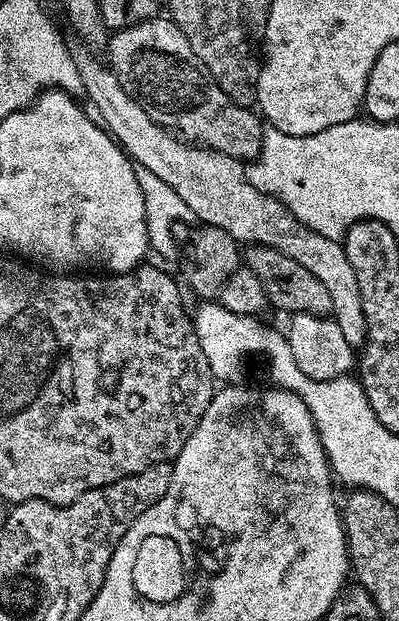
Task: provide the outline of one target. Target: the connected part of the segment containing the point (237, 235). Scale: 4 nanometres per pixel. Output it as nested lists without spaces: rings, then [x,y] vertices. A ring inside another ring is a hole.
[[[80,53],[75,60],[81,72],[82,93],[86,100],[98,105],[105,116],[107,133],[122,146],[128,158],[136,166],[149,168],[153,176],[165,180],[165,184],[169,184],[169,188],[173,188],[173,192],[185,200],[188,211],[199,217],[202,225],[221,228],[240,244],[273,248],[297,260],[301,268],[309,268],[309,272],[313,272],[313,276],[325,284],[331,301],[331,314],[345,340],[349,340],[353,348],[362,347],[367,337],[365,312],[361,308],[357,278],[353,276],[353,266],[345,256],[342,241],[321,236],[321,232],[313,232],[313,228],[305,228],[305,224],[301,224],[301,220],[297,220],[293,212],[285,208],[285,204],[253,188],[240,159],[176,136],[168,127],[152,118],[145,107],[137,104],[137,100],[133,100],[125,88],[121,88],[110,65],[103,63],[102,66],[97,59],[90,58],[95,56],[87,54]]]

